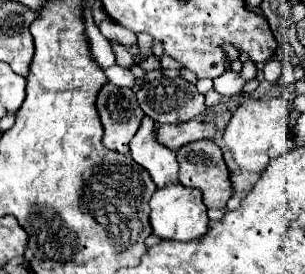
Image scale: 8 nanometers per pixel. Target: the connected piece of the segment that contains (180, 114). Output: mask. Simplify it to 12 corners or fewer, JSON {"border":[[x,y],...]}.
{"border":[[180,77],[154,79],[138,93],[156,123],[204,113],[204,95]]}

